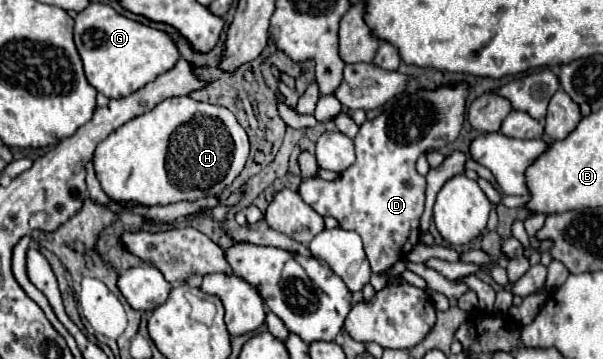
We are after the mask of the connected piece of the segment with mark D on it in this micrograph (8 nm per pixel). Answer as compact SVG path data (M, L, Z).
M465 84L441 86L437 90L419 90L415 94L401 94L391 104L387 104L377 118L367 120L359 128L355 136L357 162L341 174L339 182L327 182L323 178L303 180L299 196L321 216L333 216L341 228L353 230L363 238L363 246L375 274L389 274L391 266L397 260L405 258L419 242L419 218L425 206L425 178L417 174L415 162L421 154L451 144L459 136L465 118L465 100Z

